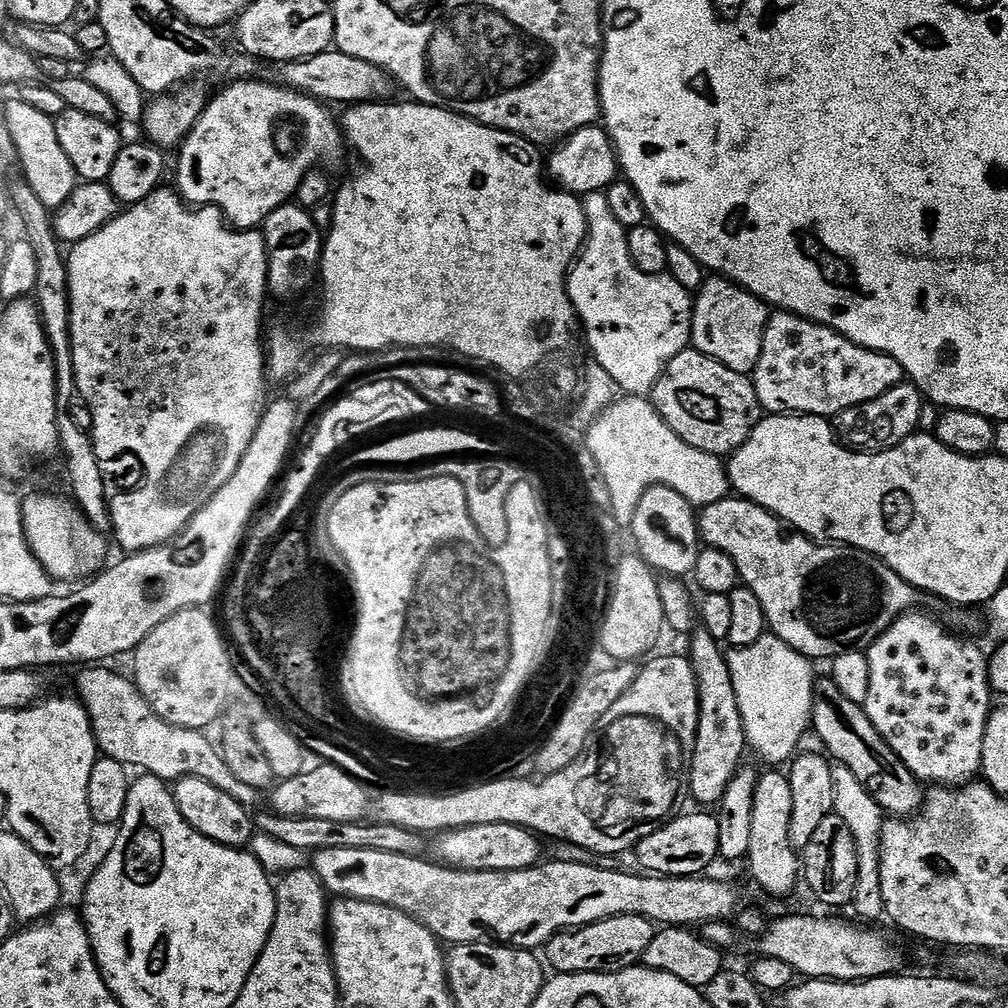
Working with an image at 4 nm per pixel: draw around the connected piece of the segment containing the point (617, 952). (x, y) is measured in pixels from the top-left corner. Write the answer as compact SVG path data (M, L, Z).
M611 916L602 922L587 924L584 928L573 928L553 936L546 945L547 963L556 967L557 973L565 972L621 972L624 968L635 968L643 961L646 946L656 937L657 925L641 916Z

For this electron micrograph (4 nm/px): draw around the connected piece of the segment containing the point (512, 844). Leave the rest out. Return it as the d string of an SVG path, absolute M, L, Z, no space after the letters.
M483 824L469 828L451 828L435 837L436 852L449 868L463 868L466 872L513 872L534 868L541 863L541 837L517 824Z

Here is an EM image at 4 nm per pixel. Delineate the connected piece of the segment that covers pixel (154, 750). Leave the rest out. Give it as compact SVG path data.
M88 666L83 669L84 672L76 680L76 692L84 709L88 711L88 716L92 719L92 732L96 736L97 749L107 759L116 760L119 764L140 768L141 773L149 776L156 776L165 782L175 782L182 780L187 776L202 778L202 782L210 782L210 786L218 786L230 798L245 806L252 806L258 796L257 789L246 786L246 782L238 782L238 778L230 770L230 766L224 761L223 755L207 740L203 731L194 728L183 728L167 724L166 721L158 718L149 707L143 694L136 689L135 683L124 676L119 676L116 672L111 672L108 666Z

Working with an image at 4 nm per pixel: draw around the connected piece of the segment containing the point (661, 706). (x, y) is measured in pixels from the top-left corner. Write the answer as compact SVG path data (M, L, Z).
M660 656L657 660L649 659L648 665L639 669L636 680L629 686L624 696L614 702L610 714L630 714L630 716L650 716L660 718L664 722L678 723L674 726L674 734L682 738L684 731L688 731L688 740L696 740L700 729L700 689L696 686L696 671L692 668L692 661L684 656Z

